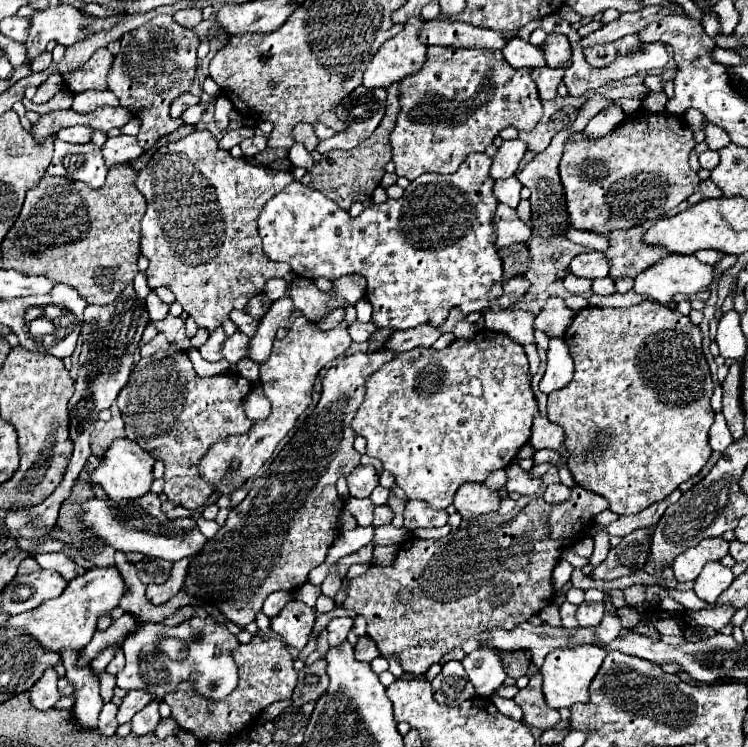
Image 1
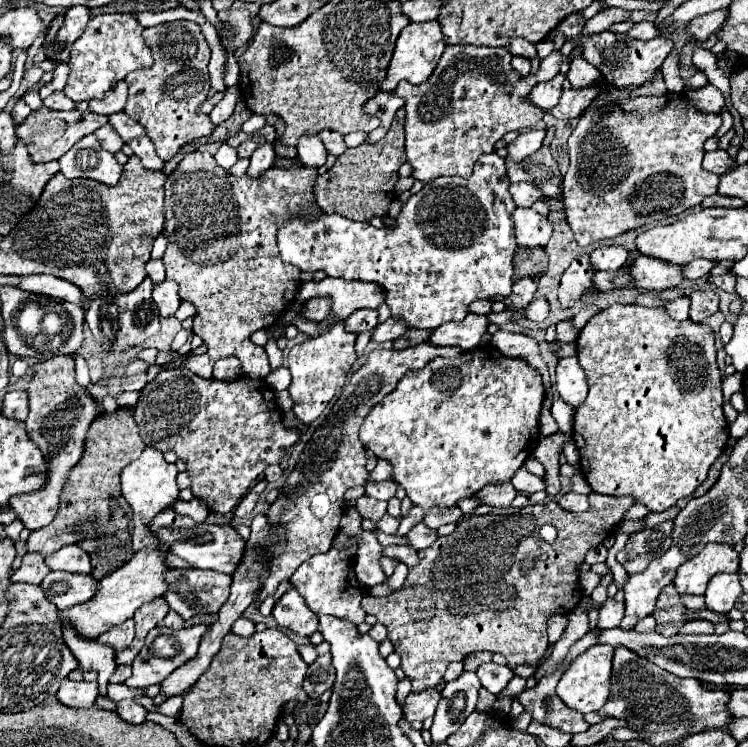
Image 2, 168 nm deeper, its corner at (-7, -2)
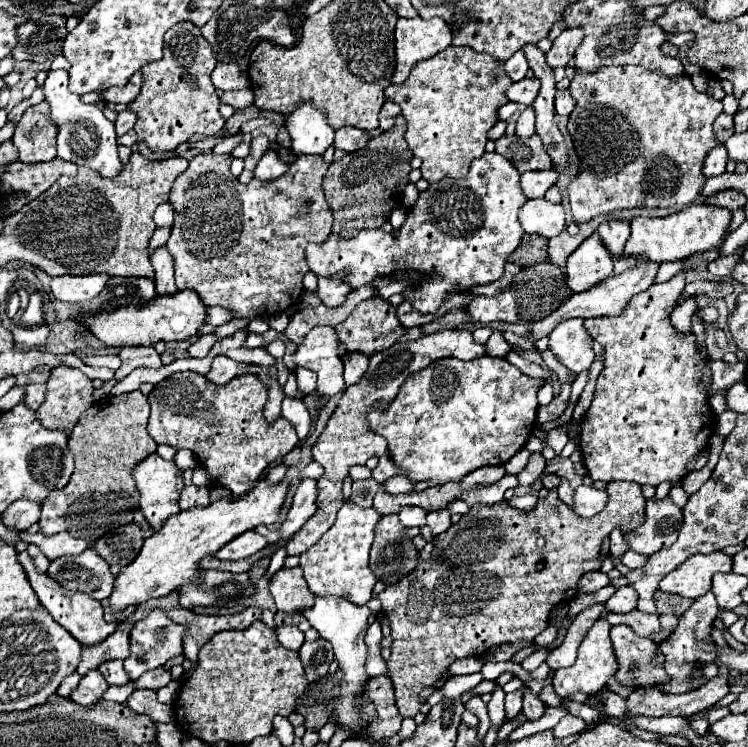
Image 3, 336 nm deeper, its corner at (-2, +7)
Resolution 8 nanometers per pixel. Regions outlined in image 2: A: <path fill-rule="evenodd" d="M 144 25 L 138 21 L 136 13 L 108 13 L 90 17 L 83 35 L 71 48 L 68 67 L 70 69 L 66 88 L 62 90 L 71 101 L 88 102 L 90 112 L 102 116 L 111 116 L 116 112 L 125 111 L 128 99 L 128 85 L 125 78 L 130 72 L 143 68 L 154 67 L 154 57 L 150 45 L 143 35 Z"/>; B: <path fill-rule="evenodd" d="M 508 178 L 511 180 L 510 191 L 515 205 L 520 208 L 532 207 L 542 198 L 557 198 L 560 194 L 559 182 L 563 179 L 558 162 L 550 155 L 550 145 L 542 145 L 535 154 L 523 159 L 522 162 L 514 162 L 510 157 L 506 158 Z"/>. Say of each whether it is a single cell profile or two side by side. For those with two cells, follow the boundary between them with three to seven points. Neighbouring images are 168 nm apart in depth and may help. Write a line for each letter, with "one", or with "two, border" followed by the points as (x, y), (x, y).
A: two, border (123, 81), (121, 80), (101, 98), (93, 98), (88, 103)
B: two, border (512, 183), (522, 180), (529, 181), (546, 196)

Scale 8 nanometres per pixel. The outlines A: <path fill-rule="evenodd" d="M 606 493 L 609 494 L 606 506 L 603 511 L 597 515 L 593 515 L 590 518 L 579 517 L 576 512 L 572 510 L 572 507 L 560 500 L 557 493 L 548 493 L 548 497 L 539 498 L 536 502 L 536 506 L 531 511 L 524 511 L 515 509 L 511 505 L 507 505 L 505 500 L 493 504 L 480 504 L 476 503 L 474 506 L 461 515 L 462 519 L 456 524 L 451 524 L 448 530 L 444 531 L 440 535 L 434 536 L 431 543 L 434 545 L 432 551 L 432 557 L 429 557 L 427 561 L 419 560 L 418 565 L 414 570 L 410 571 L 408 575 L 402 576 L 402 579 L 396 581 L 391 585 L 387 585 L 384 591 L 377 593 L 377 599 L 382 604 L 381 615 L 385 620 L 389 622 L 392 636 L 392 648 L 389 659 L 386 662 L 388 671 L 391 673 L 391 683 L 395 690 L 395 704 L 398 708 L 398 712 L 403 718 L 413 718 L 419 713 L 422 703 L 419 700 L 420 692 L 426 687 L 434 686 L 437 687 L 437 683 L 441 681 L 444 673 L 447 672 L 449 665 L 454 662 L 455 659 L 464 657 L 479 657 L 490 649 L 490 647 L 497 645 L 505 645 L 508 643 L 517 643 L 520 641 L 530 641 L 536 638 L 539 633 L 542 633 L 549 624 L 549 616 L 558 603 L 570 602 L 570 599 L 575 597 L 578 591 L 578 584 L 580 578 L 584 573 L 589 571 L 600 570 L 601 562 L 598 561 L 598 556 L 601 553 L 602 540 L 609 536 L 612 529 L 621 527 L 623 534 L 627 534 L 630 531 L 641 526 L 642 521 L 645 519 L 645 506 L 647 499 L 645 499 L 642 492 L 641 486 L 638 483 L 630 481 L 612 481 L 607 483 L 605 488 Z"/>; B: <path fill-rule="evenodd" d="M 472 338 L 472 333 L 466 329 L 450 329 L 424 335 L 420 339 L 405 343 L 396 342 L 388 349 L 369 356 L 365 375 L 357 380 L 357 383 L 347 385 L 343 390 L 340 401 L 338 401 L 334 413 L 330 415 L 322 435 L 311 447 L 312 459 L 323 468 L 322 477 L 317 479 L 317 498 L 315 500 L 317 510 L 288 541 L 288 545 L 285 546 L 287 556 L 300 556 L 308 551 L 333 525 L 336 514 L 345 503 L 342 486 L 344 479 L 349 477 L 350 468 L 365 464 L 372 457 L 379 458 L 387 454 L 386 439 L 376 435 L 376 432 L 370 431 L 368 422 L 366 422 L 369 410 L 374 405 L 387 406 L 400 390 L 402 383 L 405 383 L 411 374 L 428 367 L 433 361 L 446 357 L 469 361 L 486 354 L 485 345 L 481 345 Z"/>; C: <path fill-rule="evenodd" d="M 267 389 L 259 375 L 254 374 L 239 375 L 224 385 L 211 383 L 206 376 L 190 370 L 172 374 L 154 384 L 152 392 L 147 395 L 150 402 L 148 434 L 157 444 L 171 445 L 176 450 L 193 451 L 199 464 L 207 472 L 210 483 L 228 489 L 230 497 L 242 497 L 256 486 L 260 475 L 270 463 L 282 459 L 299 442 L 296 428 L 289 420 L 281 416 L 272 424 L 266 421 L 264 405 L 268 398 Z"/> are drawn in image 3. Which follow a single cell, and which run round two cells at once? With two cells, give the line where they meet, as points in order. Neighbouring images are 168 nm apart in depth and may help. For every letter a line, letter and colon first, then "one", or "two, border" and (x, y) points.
A: one
B: one
C: one

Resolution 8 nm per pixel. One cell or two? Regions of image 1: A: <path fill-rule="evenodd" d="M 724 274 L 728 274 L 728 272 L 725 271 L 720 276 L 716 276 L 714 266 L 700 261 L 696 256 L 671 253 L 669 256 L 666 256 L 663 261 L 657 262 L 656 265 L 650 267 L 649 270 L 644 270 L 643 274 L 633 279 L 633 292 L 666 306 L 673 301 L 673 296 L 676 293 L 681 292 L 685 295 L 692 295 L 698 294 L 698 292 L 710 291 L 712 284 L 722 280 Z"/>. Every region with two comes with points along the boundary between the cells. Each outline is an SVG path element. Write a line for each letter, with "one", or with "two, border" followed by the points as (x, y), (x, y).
A: one

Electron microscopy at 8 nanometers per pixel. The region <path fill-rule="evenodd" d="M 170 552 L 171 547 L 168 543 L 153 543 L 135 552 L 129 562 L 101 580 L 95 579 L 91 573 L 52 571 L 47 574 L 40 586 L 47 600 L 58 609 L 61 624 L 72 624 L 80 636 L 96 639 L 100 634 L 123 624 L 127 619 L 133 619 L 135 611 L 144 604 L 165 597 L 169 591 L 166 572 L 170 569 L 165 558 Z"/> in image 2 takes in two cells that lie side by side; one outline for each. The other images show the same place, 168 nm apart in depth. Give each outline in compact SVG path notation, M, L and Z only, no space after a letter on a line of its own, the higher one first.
M153 543L135 552L133 558L119 567L118 571L111 572L111 575L98 580L98 591L94 599L58 611L60 623L72 624L80 636L96 639L100 634L123 624L127 619L133 619L135 611L142 608L144 604L151 603L152 600L165 597L169 591L166 572L169 571L170 566L165 562L165 558L170 552L171 547L168 543Z
M52 571L42 584L44 594L58 611L87 603L98 591L98 580L89 574Z

